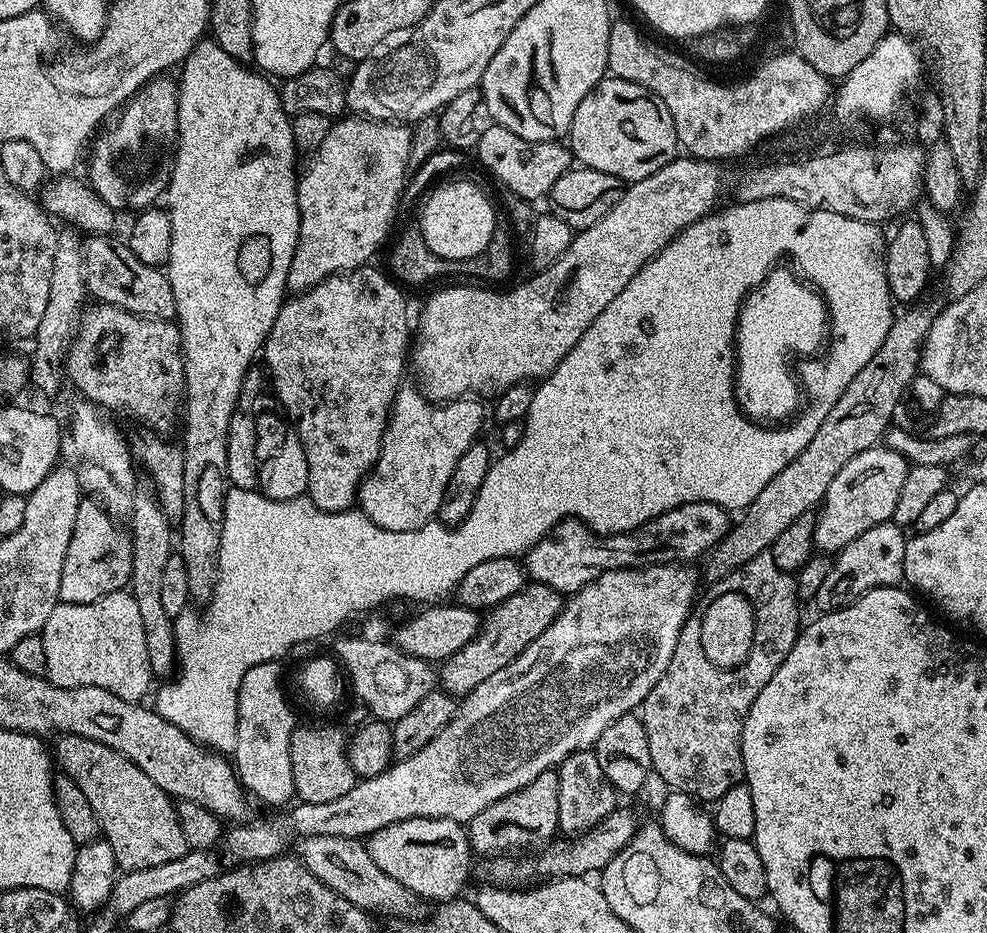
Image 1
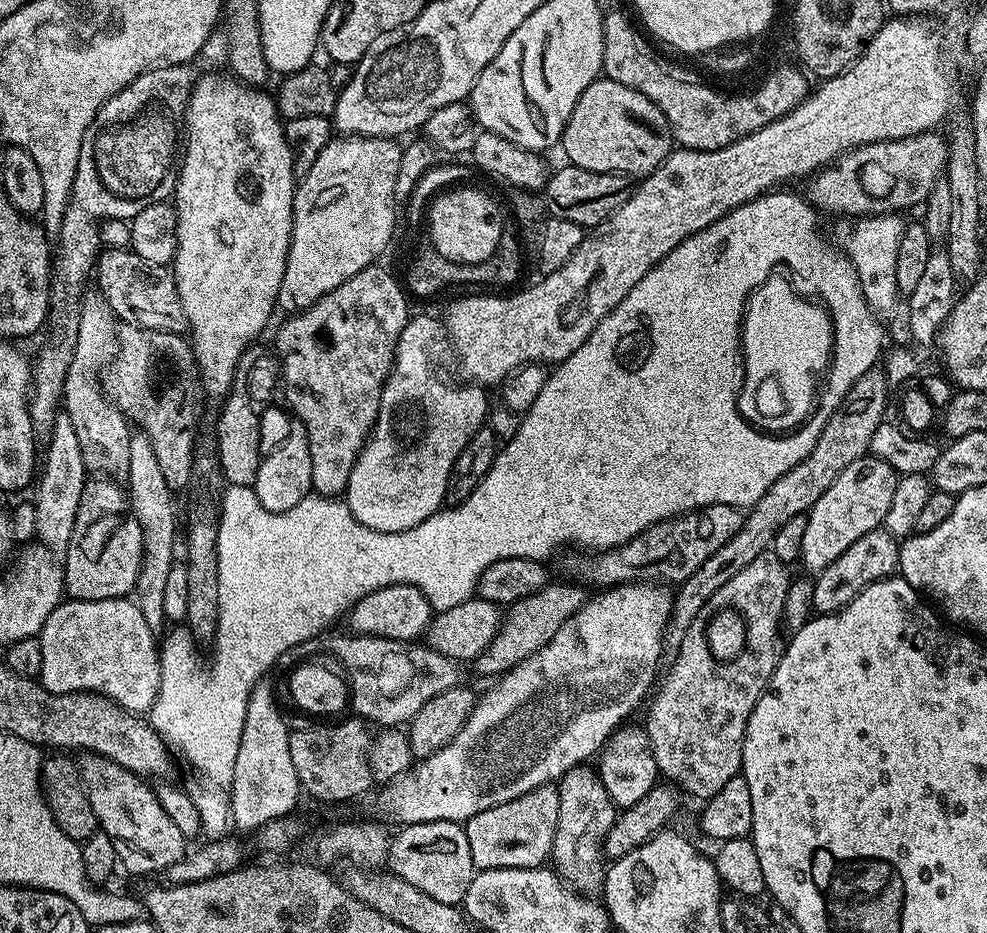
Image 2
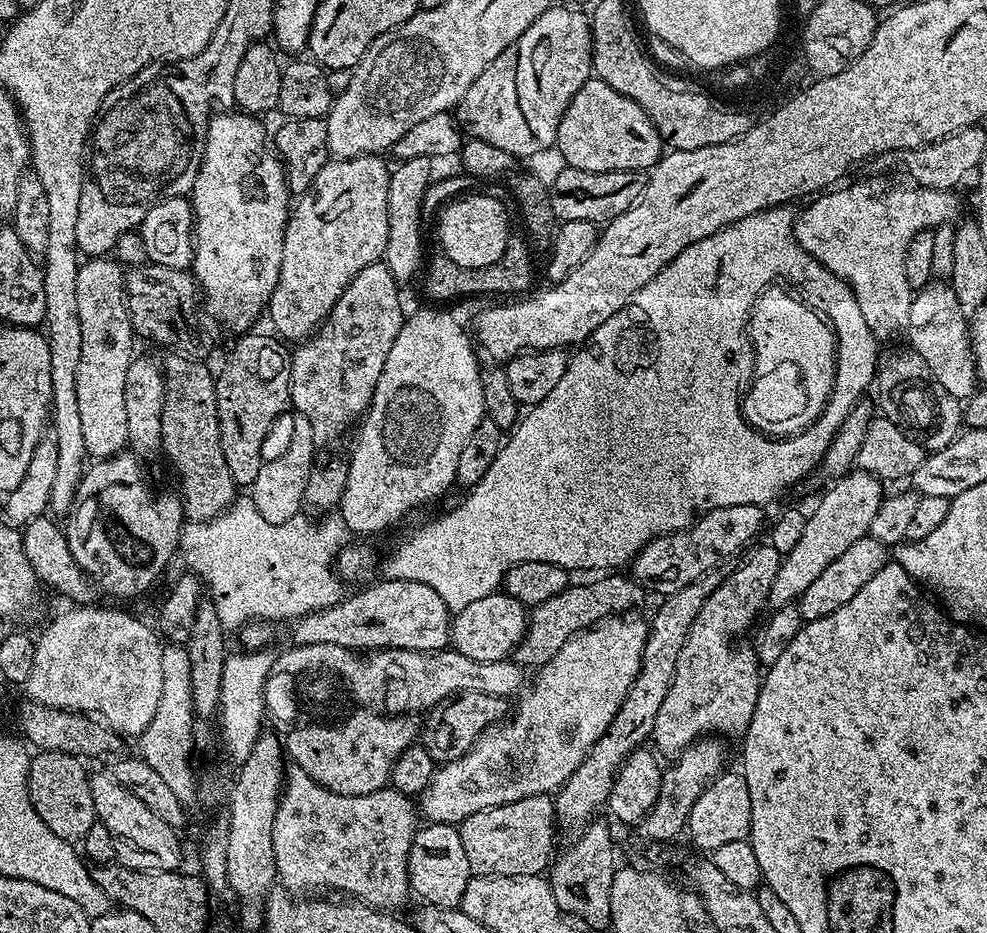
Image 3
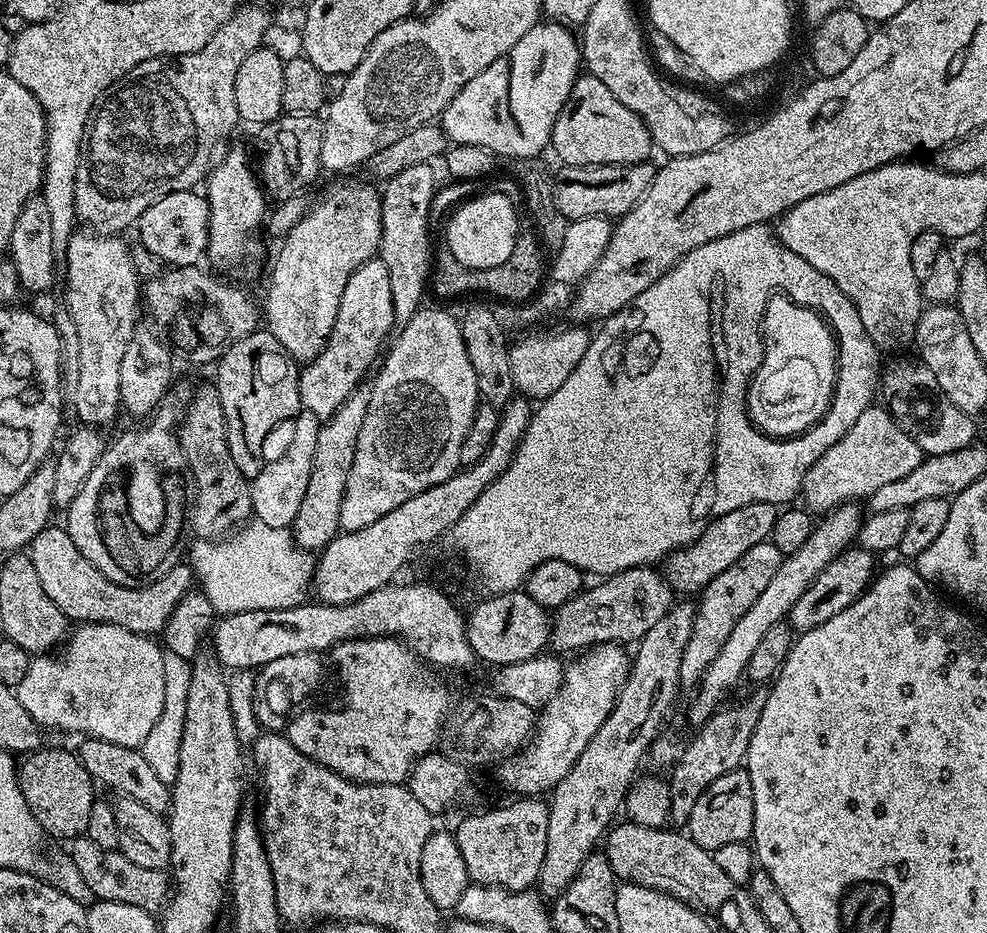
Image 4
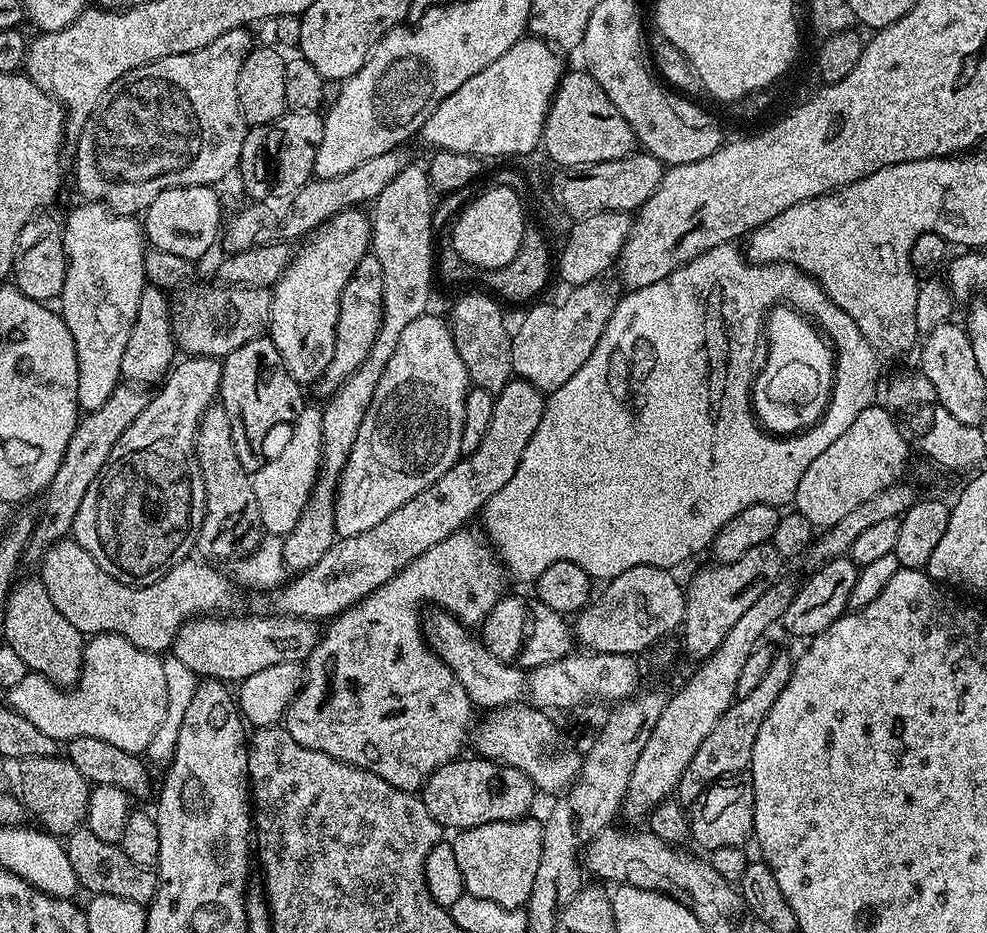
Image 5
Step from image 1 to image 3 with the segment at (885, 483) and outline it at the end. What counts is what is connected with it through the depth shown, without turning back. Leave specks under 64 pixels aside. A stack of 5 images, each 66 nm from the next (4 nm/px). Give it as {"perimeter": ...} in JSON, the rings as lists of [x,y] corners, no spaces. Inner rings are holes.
{"perimeter":[[[859,468],[846,472],[839,477],[810,512],[806,522],[806,530],[802,530],[802,538],[798,538],[798,546],[794,550],[783,553],[780,569],[774,578],[774,586],[770,586],[767,607],[781,608],[799,601],[800,595],[858,538],[868,535],[870,522],[874,522],[874,514],[878,514],[878,506],[884,501],[881,479]]]}

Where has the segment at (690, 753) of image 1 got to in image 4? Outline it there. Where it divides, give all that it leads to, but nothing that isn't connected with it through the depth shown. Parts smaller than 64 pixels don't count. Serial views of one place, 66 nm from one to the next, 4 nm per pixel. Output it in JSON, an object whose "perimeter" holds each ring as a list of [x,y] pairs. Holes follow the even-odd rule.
{"perimeter":[[[770,542],[759,544],[751,550],[746,550],[746,554],[742,554],[742,558],[738,558],[738,562],[730,566],[730,570],[722,570],[718,578],[714,578],[702,589],[698,596],[698,607],[690,642],[686,642],[686,654],[682,654],[681,685],[699,685],[704,671],[708,669],[708,664],[714,662],[726,638],[730,638],[730,630],[734,630],[738,618],[742,618],[742,614],[746,614],[746,610],[750,610],[750,606],[758,602],[758,594],[766,590],[770,578],[774,578],[774,573],[777,572],[778,566],[782,566],[784,558],[785,553],[780,552],[778,546]]]}

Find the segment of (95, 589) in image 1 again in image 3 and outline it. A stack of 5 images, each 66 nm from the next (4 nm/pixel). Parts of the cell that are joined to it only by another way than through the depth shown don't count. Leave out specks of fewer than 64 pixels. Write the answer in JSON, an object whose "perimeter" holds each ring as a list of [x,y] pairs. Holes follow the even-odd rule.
{"perimeter":[[[123,450],[115,456],[105,456],[93,464],[96,465],[93,468],[91,465],[80,479],[75,503],[67,517],[66,535],[70,554],[74,554],[74,562],[78,562],[80,569],[101,593],[140,596],[163,574],[172,555],[177,555],[182,525],[186,520],[183,503],[179,499],[160,500],[157,504],[152,501],[152,492],[144,481],[141,457],[131,450]]]}

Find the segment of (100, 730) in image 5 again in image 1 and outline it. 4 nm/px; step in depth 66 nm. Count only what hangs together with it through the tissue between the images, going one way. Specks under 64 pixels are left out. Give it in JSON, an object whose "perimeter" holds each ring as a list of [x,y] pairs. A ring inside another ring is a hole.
{"perimeter":[[[131,591],[111,592],[98,602],[85,604],[61,604],[51,611],[42,629],[46,646],[46,678],[59,688],[77,688],[78,686],[98,686],[118,694],[118,698],[133,702],[143,701],[144,695],[154,684],[150,670],[150,654],[146,654],[146,630],[142,630],[142,614],[138,602],[134,602]]]}

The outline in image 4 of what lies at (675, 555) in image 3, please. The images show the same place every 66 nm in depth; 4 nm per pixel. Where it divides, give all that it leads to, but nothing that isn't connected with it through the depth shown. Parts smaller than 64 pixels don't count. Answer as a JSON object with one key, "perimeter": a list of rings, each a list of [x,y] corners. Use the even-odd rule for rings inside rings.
{"perimeter":[[[754,502],[750,506],[738,506],[738,510],[730,510],[730,514],[713,516],[693,544],[687,544],[684,548],[677,548],[675,552],[665,555],[662,575],[669,588],[680,594],[699,593],[710,581],[718,578],[722,570],[730,570],[730,566],[734,566],[734,562],[738,562],[738,558],[742,558],[746,550],[765,543],[771,537],[777,511],[775,504]]]}

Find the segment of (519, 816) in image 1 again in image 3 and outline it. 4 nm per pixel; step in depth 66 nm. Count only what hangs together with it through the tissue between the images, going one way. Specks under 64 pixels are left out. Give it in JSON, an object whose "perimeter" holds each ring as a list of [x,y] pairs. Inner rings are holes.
{"perimeter":[[[545,794],[518,798],[518,802],[506,802],[506,806],[494,806],[490,810],[478,810],[478,814],[470,814],[458,827],[462,850],[466,850],[466,862],[470,862],[470,870],[475,875],[539,876],[549,867],[553,855],[552,839],[558,833],[558,817],[553,797]]]}

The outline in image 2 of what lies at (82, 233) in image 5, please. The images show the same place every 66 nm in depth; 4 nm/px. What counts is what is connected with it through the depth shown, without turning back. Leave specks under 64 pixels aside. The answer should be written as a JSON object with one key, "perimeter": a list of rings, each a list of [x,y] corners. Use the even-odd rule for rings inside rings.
{"perimeter":[[[99,290],[85,291],[80,301],[78,342],[72,355],[70,370],[66,374],[62,408],[68,413],[70,422],[74,422],[74,434],[78,434],[78,447],[82,449],[85,469],[104,478],[127,477],[130,438],[134,434],[128,417],[116,409],[102,387],[101,373],[115,360],[119,348],[118,321],[112,313],[112,307]]]}

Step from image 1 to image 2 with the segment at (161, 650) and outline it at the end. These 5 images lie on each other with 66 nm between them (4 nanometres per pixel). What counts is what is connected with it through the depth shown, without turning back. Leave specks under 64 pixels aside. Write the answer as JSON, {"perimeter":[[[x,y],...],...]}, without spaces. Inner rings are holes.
{"perimeter":[[[133,434],[130,438],[130,466],[126,483],[126,492],[130,497],[130,512],[142,526],[144,539],[142,566],[134,599],[138,610],[142,610],[142,618],[146,618],[146,626],[150,626],[152,632],[160,634],[166,628],[162,598],[166,591],[168,575],[177,559],[176,504],[172,501],[173,489],[166,486],[166,478],[162,478],[162,466],[158,466],[158,458],[154,458],[154,446],[146,435]]]}

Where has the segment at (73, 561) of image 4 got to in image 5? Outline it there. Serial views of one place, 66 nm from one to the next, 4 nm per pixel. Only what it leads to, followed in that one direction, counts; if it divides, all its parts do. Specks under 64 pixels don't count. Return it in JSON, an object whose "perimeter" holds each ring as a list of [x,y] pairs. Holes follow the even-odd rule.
{"perimeter":[[[65,538],[46,550],[38,568],[38,579],[46,586],[50,602],[54,602],[80,632],[89,637],[101,636],[104,632],[118,634],[126,638],[126,642],[134,642],[134,646],[157,654],[171,649],[178,630],[187,620],[223,613],[223,608],[232,600],[230,580],[228,585],[227,578],[216,569],[219,567],[200,558],[178,562],[178,566],[158,578],[158,582],[139,586],[123,584],[118,578],[110,578],[110,574],[82,550],[78,541]]]}

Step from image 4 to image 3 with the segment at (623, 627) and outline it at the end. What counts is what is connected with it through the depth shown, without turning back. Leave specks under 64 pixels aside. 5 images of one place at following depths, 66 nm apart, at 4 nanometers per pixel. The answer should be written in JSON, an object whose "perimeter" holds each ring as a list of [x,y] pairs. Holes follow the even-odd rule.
{"perimeter":[[[631,575],[601,576],[604,576],[601,580],[592,580],[589,584],[573,583],[566,590],[562,590],[562,594],[554,594],[554,598],[546,598],[546,602],[535,605],[528,617],[528,628],[524,631],[518,647],[511,653],[511,659],[521,666],[545,664],[554,654],[558,654],[558,650],[570,637],[578,634],[583,628],[590,628],[608,616],[631,613],[635,604],[643,602],[645,589],[640,581],[632,579]]]}

